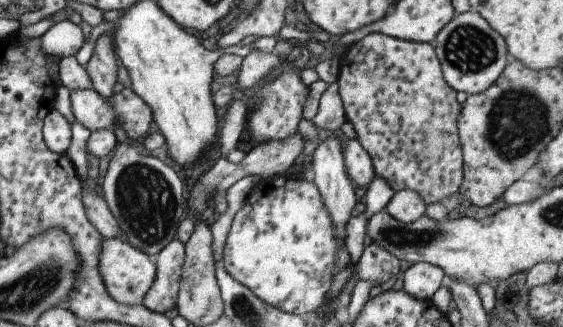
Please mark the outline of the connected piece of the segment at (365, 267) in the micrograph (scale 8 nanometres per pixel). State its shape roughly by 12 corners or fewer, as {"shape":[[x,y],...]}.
{"shape":[[371,241],[354,267],[381,286],[398,272],[395,255]]}

